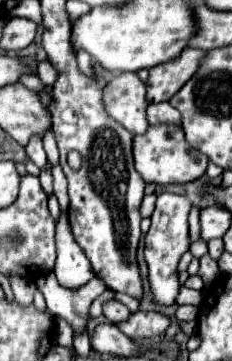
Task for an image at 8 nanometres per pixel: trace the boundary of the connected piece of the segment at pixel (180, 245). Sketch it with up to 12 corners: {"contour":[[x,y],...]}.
{"contour":[[158,195],[144,237],[150,287],[162,305],[178,295],[188,251],[184,195]]}

